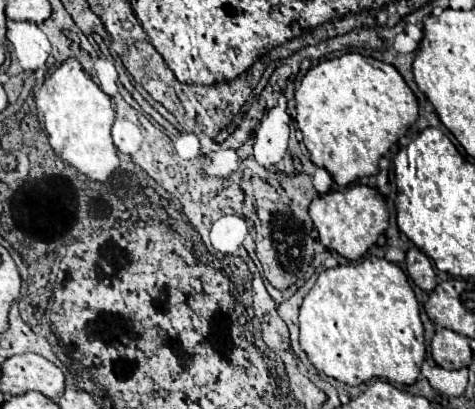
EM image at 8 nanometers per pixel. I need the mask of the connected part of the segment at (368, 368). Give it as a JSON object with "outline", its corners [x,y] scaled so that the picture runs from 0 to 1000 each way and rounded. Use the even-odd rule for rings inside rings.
{"outline":[[[781,626],[781,631],[768,631],[768,636],[760,636],[760,641],[735,641],[735,645],[722,645],[722,650],[709,650],[709,655],[697,655],[697,660],[676,665],[672,680],[667,680],[667,689],[663,689],[663,699],[651,709],[651,719],[642,724],[642,733],[638,733],[638,743],[634,743],[634,758],[629,758],[629,802],[634,802],[634,822],[629,822],[634,851],[638,851],[642,866],[651,870],[655,890],[659,890],[672,910],[680,910],[680,914],[688,914],[688,919],[697,919],[697,924],[705,924],[705,929],[714,929],[714,934],[726,934],[726,939],[735,939],[735,944],[756,944],[756,939],[764,939],[764,934],[785,929],[789,919],[794,919],[794,924],[811,924],[811,929],[819,929],[819,934],[836,934],[836,939],[857,939],[857,944],[861,944],[861,939],[869,939],[869,934],[882,924],[882,914],[886,914],[886,890],[891,890],[891,880],[895,880],[895,841],[891,841],[891,792],[884,778],[884,746],[878,743],[874,714],[869,714],[869,704],[861,699],[861,685],[857,685],[853,665],[848,665],[836,645],[815,641],[815,636],[806,636],[806,631]]]}

